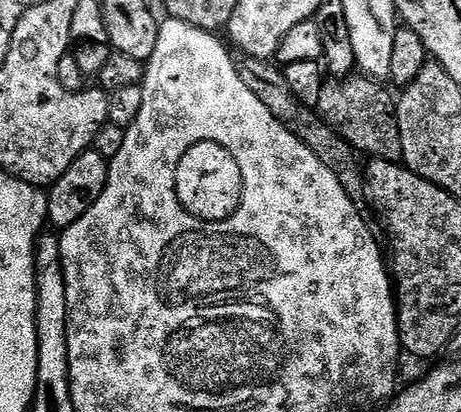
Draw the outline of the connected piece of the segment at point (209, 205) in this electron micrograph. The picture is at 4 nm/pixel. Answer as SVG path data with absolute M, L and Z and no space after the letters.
M190 139L190 145L182 151L176 162L176 189L182 203L204 219L222 219L234 214L244 201L244 180L241 165L226 149L198 143Z

